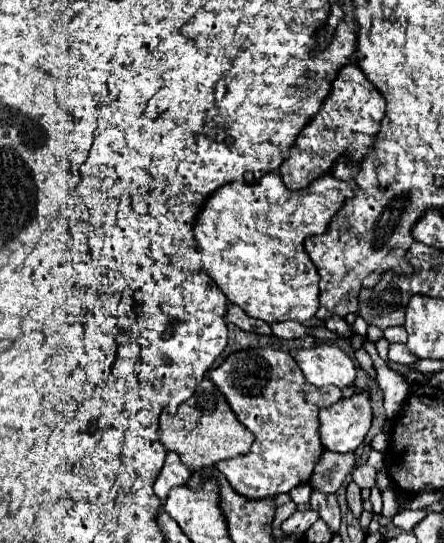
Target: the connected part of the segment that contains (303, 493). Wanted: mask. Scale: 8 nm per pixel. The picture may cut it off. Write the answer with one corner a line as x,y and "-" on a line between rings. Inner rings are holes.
302,484
300,488
292,488
292,492
288,492
288,494
290,494
290,498
292,498
294,504
298,504
298,506
306,506
308,500
310,500
312,490
310,490
308,484

